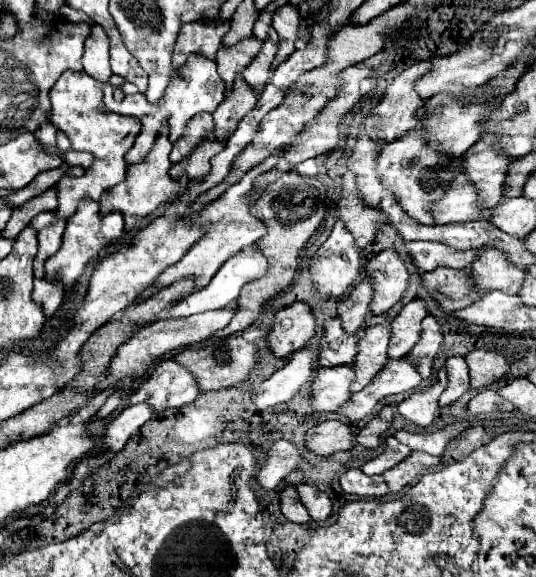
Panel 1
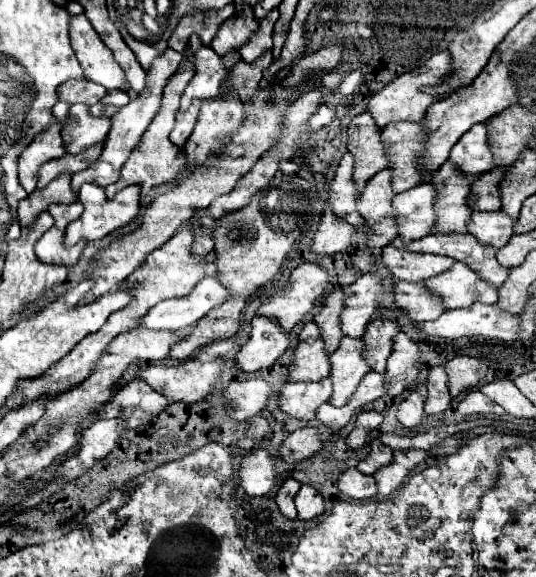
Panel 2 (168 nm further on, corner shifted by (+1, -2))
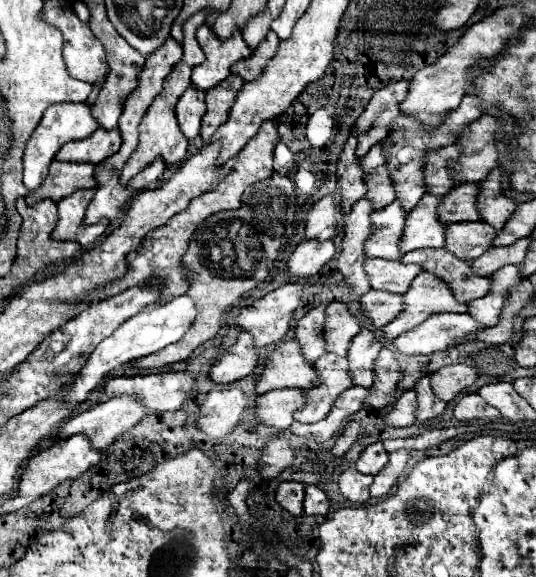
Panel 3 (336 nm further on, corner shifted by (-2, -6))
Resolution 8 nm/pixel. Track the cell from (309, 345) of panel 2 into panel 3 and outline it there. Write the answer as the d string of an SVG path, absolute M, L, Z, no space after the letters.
M294 339L282 341L276 349L272 349L266 357L266 365L262 375L256 379L256 393L262 395L272 389L284 389L284 387L296 387L296 389L308 389L314 387L316 371L312 371L310 363L304 361L300 355L300 347Z

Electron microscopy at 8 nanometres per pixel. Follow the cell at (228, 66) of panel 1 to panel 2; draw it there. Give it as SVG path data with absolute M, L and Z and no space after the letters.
M243 11L241 15L233 15L233 19L227 19L219 33L215 35L211 49L217 55L227 55L229 51L239 51L241 45L245 45L259 29L259 23L253 15L253 11Z

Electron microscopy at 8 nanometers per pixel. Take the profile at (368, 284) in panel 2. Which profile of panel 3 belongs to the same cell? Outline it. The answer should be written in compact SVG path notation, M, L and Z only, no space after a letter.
M328 303L324 311L324 341L326 351L336 353L340 357L346 355L350 339L358 335L360 323L348 313L348 307L344 303Z

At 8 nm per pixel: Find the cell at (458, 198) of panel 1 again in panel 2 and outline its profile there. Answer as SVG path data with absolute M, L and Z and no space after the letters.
M423 183L405 193L397 195L397 217L401 219L401 237L421 239L435 229L435 197L437 189L433 183Z

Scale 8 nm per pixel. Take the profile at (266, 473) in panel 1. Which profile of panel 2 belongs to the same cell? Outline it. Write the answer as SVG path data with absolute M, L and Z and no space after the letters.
M255 449L253 453L245 455L239 467L243 489L247 493L269 493L269 489L277 481L273 463L275 457L267 449Z

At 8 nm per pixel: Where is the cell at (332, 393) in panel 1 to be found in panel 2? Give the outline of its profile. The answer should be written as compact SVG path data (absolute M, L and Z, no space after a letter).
M331 377L321 381L301 381L301 383L287 383L279 393L279 407L287 415L295 419L315 419L317 409L321 403L329 401L333 393Z

